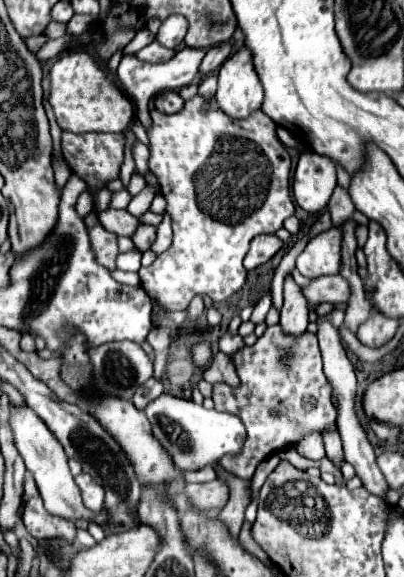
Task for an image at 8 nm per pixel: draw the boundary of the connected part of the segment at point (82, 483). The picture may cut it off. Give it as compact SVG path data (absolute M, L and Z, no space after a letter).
M88 473L76 475L76 485L80 487L84 505L88 509L102 509L102 505L104 505L104 489L102 489L102 485L98 485Z

